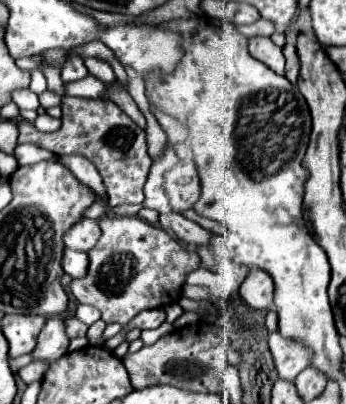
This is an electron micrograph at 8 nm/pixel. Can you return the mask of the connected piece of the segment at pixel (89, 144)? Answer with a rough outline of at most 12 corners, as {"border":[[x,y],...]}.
{"border":[[62,98],[62,128],[18,142],[86,156],[110,206],[142,204],[146,132],[114,102]]}

